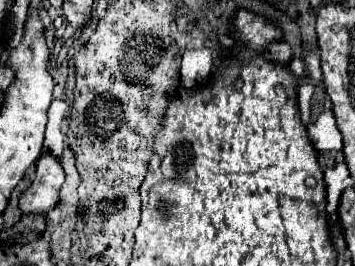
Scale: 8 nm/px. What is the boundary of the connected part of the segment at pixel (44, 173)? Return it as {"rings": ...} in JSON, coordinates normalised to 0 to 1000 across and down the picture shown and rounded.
{"rings":[[[127,575],[104,598],[104,650],[87,711],[54,741],[54,786],[70,808],[132,808],[166,763],[166,703],[177,695],[183,643],[161,590]]]}

